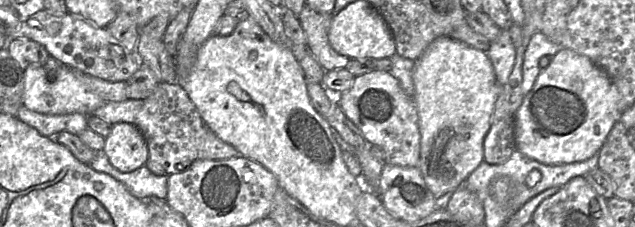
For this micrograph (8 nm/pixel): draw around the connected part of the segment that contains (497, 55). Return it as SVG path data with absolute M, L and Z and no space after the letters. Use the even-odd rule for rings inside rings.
M500 29L498 36L491 41L489 50L485 53L493 64L498 84L505 84L512 72L516 58L516 49L511 40L510 31Z

